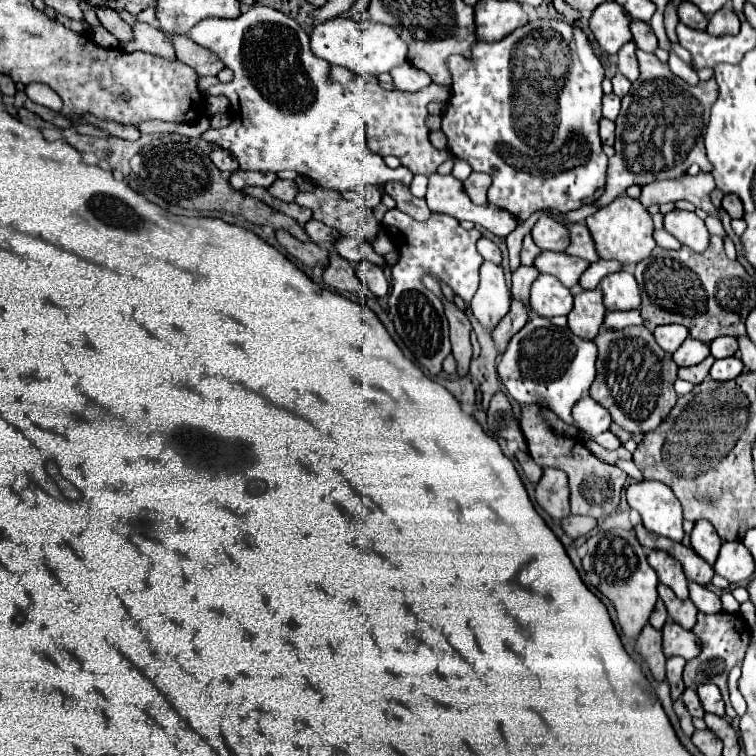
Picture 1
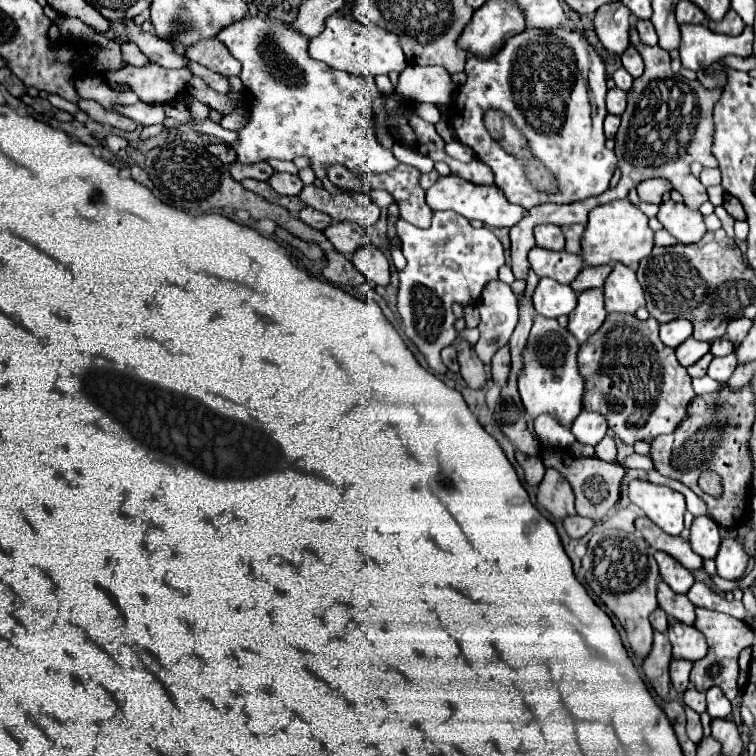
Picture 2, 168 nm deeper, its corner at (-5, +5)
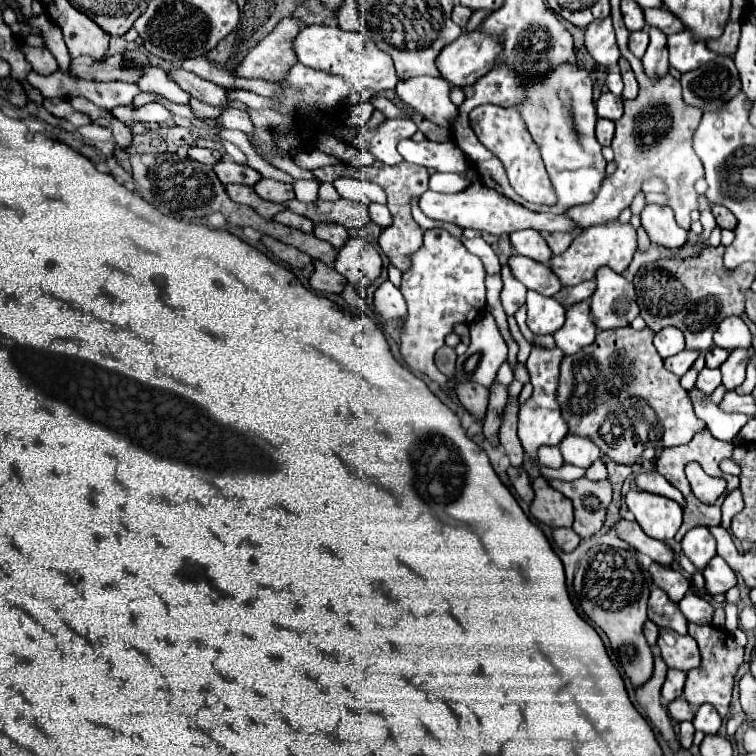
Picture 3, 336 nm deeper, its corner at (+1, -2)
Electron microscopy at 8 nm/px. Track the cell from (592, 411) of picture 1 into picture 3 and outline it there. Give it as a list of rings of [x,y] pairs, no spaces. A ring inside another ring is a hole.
[[[574,435],[564,437],[564,441],[560,443],[560,453],[566,463],[582,469],[588,469],[600,457],[600,449],[588,437],[584,439]]]

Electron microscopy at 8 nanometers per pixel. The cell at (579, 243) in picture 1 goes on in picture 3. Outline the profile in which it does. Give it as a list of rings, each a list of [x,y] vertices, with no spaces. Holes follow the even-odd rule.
[[[542,231],[542,237],[546,239],[546,243],[548,243],[548,247],[552,249],[554,255],[564,253],[568,249],[568,245],[572,243],[572,239],[574,239],[568,233],[546,233],[546,231]]]

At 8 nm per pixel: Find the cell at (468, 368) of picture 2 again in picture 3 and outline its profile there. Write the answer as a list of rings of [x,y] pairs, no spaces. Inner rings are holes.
[[[462,383],[456,387],[456,395],[462,403],[462,407],[466,407],[466,411],[470,415],[474,415],[476,419],[484,419],[486,415],[486,407],[488,407],[488,389],[482,385],[474,385],[474,383]]]

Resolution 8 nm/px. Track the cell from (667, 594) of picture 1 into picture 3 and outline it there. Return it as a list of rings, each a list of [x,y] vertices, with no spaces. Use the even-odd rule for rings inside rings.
[[[654,589],[650,593],[650,599],[648,599],[648,619],[654,621],[658,627],[672,629],[672,631],[676,631],[680,635],[684,635],[686,627],[688,627],[688,621],[680,613],[678,605],[674,601],[670,601],[670,597],[662,589]]]

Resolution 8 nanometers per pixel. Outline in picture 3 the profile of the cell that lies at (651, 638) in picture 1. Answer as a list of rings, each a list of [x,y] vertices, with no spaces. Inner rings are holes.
[[[658,645],[652,647],[652,653],[654,653],[654,675],[652,675],[652,679],[646,685],[636,689],[636,701],[644,709],[644,715],[652,721],[652,725],[666,739],[670,749],[678,751],[680,743],[678,743],[676,733],[672,729],[672,719],[666,713],[666,709],[660,705],[660,689],[662,689],[662,683],[664,683],[668,667],[666,667],[666,663],[662,661],[662,657],[658,653]]]

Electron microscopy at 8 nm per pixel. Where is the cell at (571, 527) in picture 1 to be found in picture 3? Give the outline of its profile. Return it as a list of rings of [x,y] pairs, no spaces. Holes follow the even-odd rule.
[[[554,529],[552,539],[566,553],[574,551],[578,547],[578,543],[580,543],[580,537],[574,533],[574,529]]]

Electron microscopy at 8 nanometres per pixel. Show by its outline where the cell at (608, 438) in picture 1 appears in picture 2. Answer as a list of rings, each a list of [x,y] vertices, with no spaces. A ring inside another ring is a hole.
[[[606,434],[598,444],[596,444],[596,458],[606,460],[606,462],[614,462],[616,460],[616,442],[612,434]]]

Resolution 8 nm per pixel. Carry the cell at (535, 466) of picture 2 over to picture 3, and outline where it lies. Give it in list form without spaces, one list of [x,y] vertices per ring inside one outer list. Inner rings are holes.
[[[510,467],[510,469],[508,469],[508,477],[510,477],[510,483],[512,483],[512,487],[516,489],[516,493],[522,497],[522,501],[532,503],[534,491],[532,491],[532,485],[530,485],[530,479],[528,479],[526,471],[524,471],[522,467],[518,467],[518,469]]]

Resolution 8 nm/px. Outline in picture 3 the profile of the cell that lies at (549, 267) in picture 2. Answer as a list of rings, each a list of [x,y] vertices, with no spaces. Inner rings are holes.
[[[512,255],[508,259],[508,267],[510,267],[514,279],[524,283],[526,289],[538,291],[546,297],[552,297],[554,293],[558,293],[562,289],[558,277],[554,277],[554,273],[550,273],[550,267],[544,263],[530,261],[528,257],[522,257],[522,255]]]

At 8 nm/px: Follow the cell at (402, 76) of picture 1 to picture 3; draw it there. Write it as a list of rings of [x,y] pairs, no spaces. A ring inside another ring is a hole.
[[[442,77],[398,81],[396,91],[404,103],[440,127],[450,127],[458,115],[458,107],[450,101],[450,85]]]

